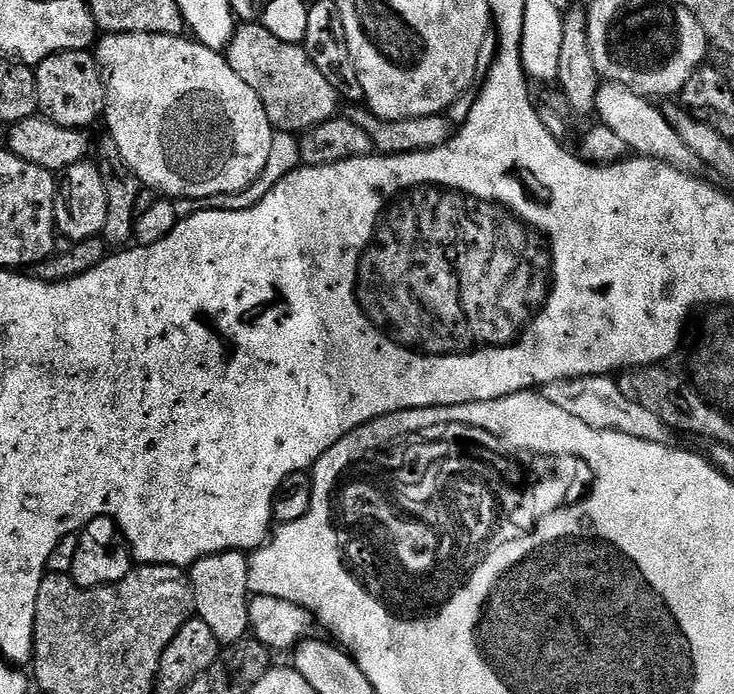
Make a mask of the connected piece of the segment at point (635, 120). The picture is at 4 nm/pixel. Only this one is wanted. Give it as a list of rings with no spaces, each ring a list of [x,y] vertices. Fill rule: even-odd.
[[[604,82],[597,92],[595,115],[599,123],[610,126],[610,130],[614,130],[614,134],[626,142],[629,153],[647,156],[649,160],[658,160],[662,164],[672,164],[683,172],[695,173],[701,167],[699,158],[694,150],[690,150],[690,146],[682,142],[682,138],[678,138],[663,111],[652,104],[655,103],[649,97],[640,96],[626,86]]]

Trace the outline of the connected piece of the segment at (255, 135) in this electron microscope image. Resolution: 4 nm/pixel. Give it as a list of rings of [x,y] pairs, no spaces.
[[[109,32],[99,37],[98,43],[94,48],[94,55],[96,61],[100,63],[100,75],[104,78],[104,115],[103,119],[108,120],[108,132],[112,135],[112,140],[116,143],[115,155],[126,165],[130,171],[133,172],[138,179],[140,179],[141,185],[145,188],[152,188],[157,194],[164,198],[171,198],[173,201],[182,199],[208,199],[212,195],[238,195],[240,192],[245,191],[250,185],[252,185],[256,179],[262,174],[262,170],[266,167],[266,161],[269,159],[271,140],[274,133],[274,126],[270,122],[270,118],[266,114],[266,110],[262,106],[262,102],[258,98],[258,94],[254,94],[254,90],[250,90],[250,86],[246,86],[246,82],[242,82],[242,78],[238,78],[238,74],[234,74],[234,70],[230,70],[228,65],[227,55],[210,50],[206,46],[196,43],[195,39],[187,38],[184,40],[183,35],[179,36],[167,36],[166,34],[134,34],[133,32]]]

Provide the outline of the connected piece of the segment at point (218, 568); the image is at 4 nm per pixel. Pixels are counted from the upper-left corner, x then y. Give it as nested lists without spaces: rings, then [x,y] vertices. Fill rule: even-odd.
[[[238,551],[219,552],[196,560],[189,569],[195,615],[210,627],[221,647],[228,647],[249,635],[248,556]]]

